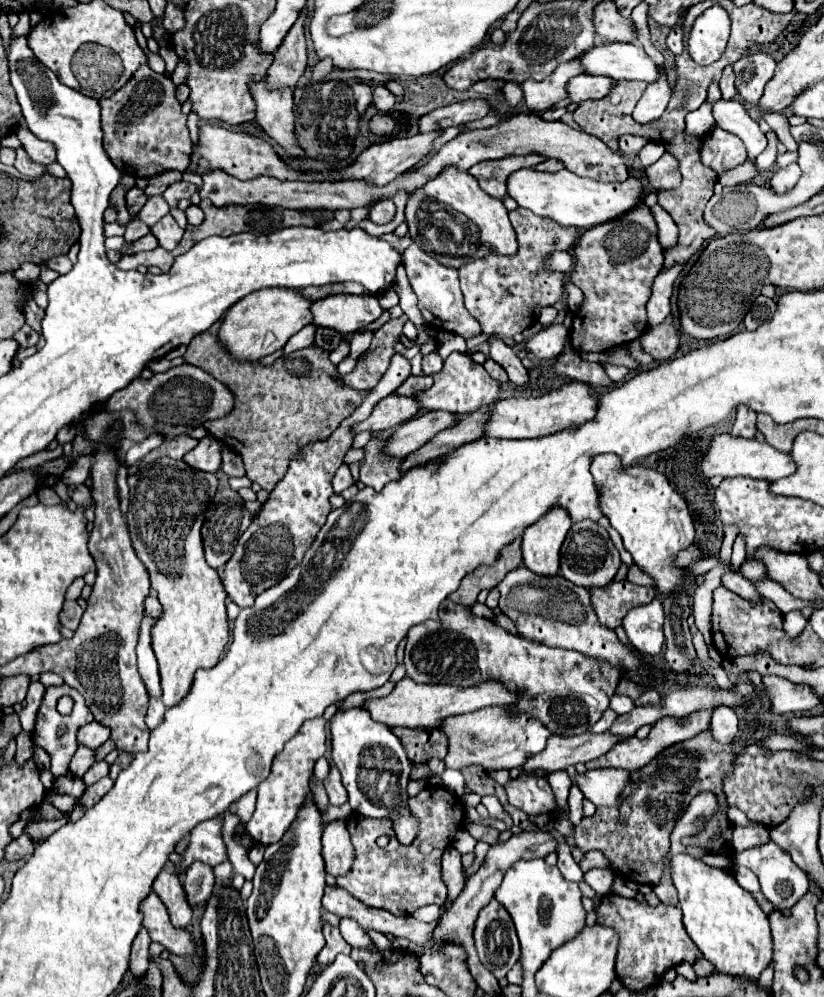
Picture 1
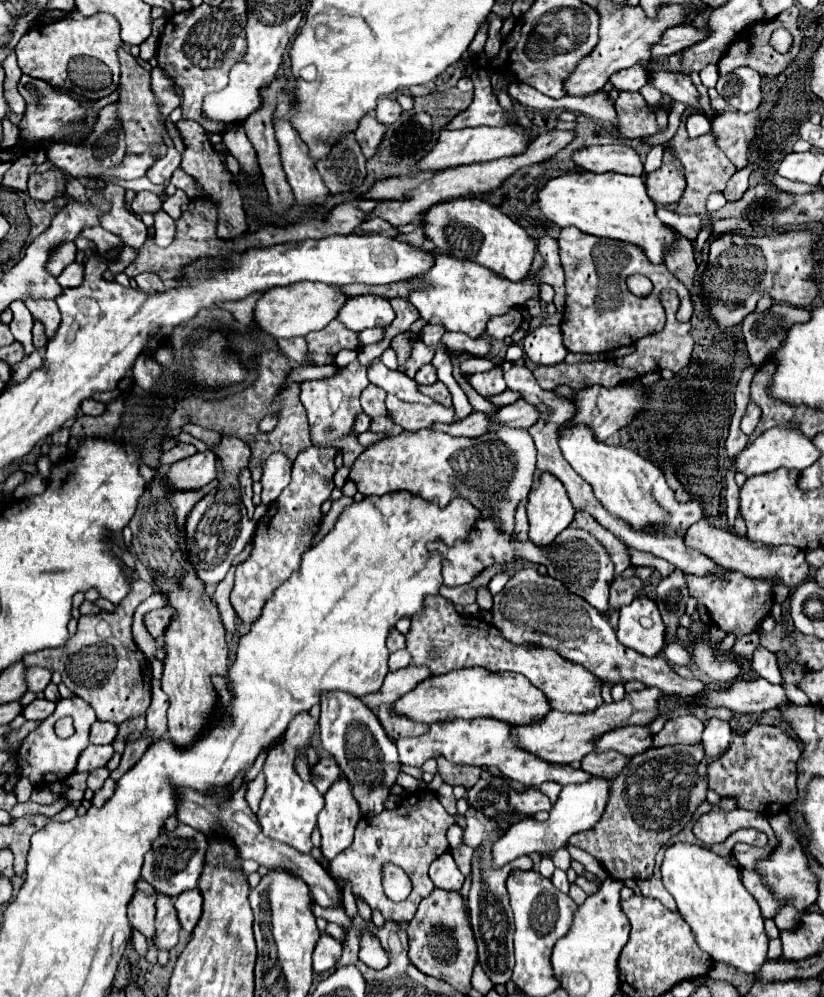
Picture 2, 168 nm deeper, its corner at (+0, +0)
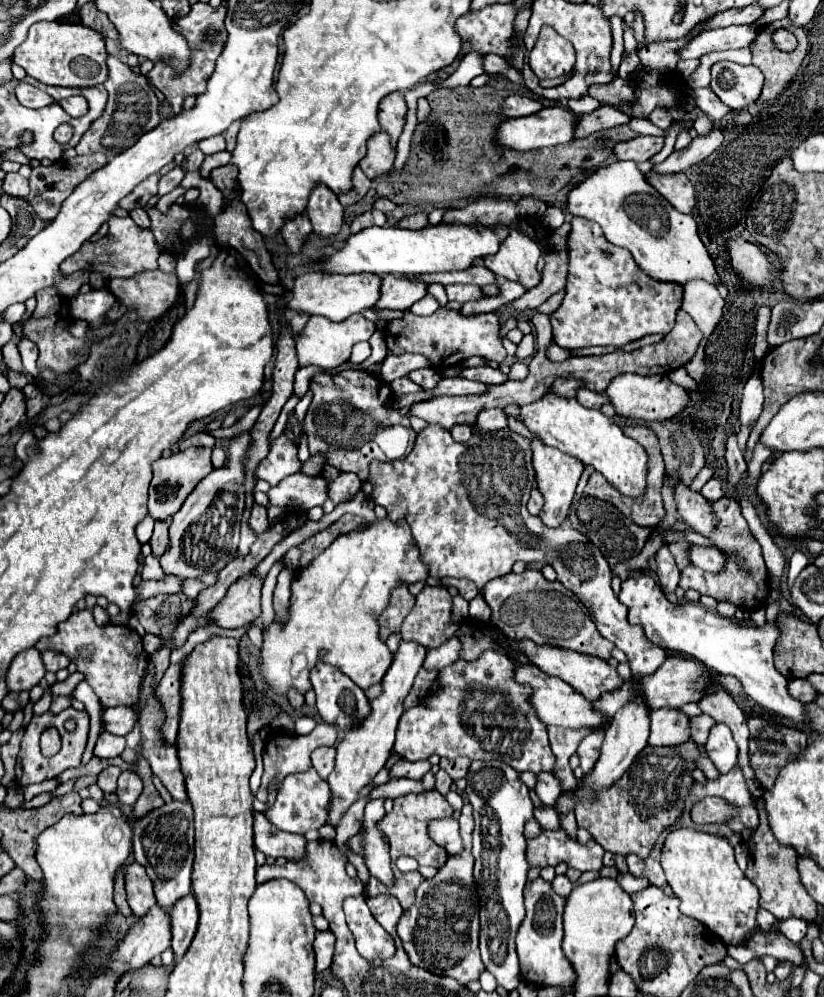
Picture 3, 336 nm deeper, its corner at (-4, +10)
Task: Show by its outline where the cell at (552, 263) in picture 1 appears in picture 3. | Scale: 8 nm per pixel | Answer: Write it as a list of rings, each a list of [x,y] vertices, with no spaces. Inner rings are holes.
[[[472,284],[446,286],[446,294],[448,294],[448,300],[458,300],[458,302],[468,302],[468,300],[482,298],[480,286],[472,286]]]

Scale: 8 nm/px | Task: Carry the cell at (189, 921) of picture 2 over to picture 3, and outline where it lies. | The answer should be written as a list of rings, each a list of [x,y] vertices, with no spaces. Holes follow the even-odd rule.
[[[192,894],[180,898],[180,902],[176,902],[176,906],[172,906],[170,910],[170,922],[172,922],[172,944],[170,948],[174,950],[174,960],[178,962],[184,952],[188,950],[194,932],[196,932],[196,924],[198,924],[198,906]]]

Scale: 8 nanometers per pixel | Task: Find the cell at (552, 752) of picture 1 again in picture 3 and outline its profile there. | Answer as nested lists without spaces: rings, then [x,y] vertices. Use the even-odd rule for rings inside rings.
[[[652,710],[650,720],[650,746],[678,746],[690,740],[690,716],[686,716],[682,710]]]

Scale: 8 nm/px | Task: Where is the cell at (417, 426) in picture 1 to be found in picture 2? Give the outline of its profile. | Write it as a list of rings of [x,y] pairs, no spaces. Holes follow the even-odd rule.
[[[472,412],[464,420],[454,420],[452,424],[432,424],[432,430],[446,432],[450,436],[466,436],[476,438],[488,432],[488,418],[482,412]]]

